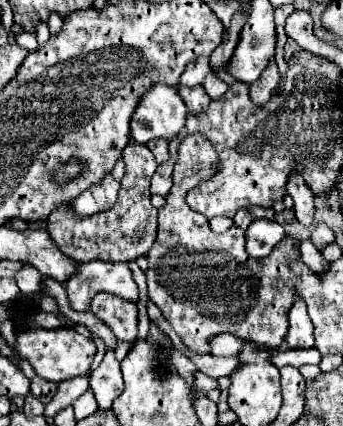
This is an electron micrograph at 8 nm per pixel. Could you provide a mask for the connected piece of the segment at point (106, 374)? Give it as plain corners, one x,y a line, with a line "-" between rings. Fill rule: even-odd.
107,349
100,365
91,372
89,386
98,402
98,410
112,410
114,398
124,390
120,362
116,360
114,350

